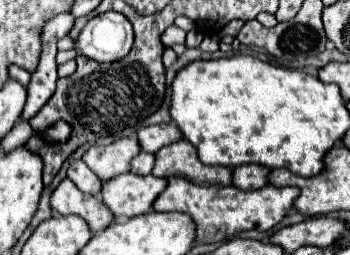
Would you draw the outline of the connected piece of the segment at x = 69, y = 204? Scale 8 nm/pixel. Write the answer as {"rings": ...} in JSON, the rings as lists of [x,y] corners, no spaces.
{"rings":[[[64,178],[50,196],[50,206],[58,214],[76,214],[86,220],[92,232],[100,232],[112,224],[114,216],[98,196],[80,192],[68,178]]]}

